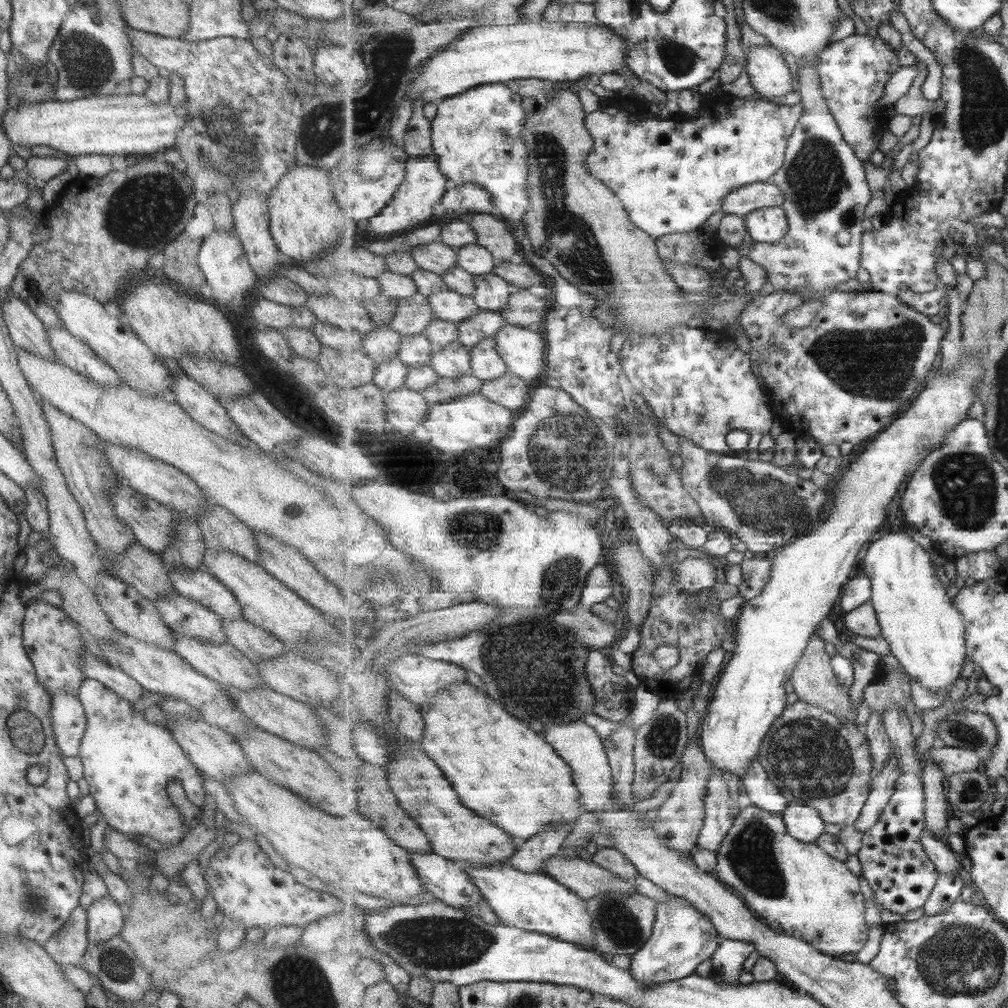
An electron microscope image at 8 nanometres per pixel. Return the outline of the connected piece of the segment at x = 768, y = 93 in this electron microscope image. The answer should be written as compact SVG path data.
M754 45L748 54L747 72L756 91L769 98L780 98L794 92L794 72L782 51L774 45Z

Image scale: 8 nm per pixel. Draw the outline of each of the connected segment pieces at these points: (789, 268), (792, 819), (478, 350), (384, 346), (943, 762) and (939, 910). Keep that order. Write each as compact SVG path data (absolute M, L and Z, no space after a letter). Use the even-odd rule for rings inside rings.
M806 63L799 69L801 104L806 112L800 119L787 160L772 182L787 194L786 204L791 229L779 243L753 240L747 256L763 266L777 291L790 291L804 296L806 302L786 314L790 327L806 329L814 325L826 305L828 292L858 278L863 267L863 246L866 231L866 210L872 202L865 162L858 158L855 147L845 138L839 119L826 102L823 78L819 67Z
M792 803L783 815L789 833L801 842L818 844L818 841L826 835L827 823L822 818L822 814L812 806Z
M488 338L472 348L472 375L485 382L498 380L508 374L506 360L500 356L497 339Z
M385 318L384 326L381 326L378 331L365 336L362 348L369 357L382 364L392 358L398 358L403 347L404 338L404 335L388 326Z
M939 746L933 748L929 754L938 766L942 766L947 779L964 772L982 770L985 756L968 748L956 748L954 746Z
M942 874L925 907L925 915L938 916L952 908L961 898L966 880L960 874Z

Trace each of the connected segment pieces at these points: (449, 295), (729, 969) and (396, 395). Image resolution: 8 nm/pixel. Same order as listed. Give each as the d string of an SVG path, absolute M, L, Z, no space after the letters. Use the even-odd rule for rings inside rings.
M449 290L429 297L430 306L436 312L436 319L462 324L482 313L472 295L462 295Z
M725 939L713 957L712 966L714 975L723 976L724 983L737 985L742 976L744 962L758 951L758 945L749 940Z
M408 386L387 395L389 421L404 434L414 434L414 428L424 425L431 409L428 399Z

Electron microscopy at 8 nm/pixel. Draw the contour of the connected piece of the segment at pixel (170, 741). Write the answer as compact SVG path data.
M84 679L76 695L83 704L87 718L79 757L84 768L83 778L90 785L90 795L96 802L97 810L104 815L110 827L126 834L129 838L143 835L166 845L174 845L182 841L190 830L184 825L184 816L170 800L166 787L168 782L180 780L188 800L202 808L207 793L204 790L202 778L196 772L196 765L166 727L146 721L142 710L137 705L120 698L98 680Z

